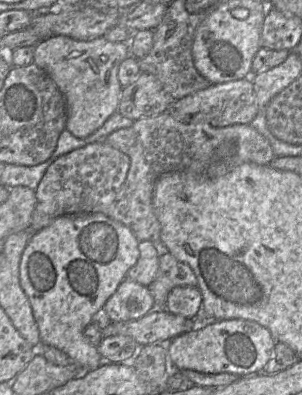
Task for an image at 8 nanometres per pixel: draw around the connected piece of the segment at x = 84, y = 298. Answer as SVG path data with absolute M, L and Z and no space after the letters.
M102 213L59 216L31 234L19 264L19 283L39 330L40 346L59 349L83 371L93 370L104 362L98 348L85 340L83 330L115 292L128 270L136 264L138 243L139 240L128 227Z

